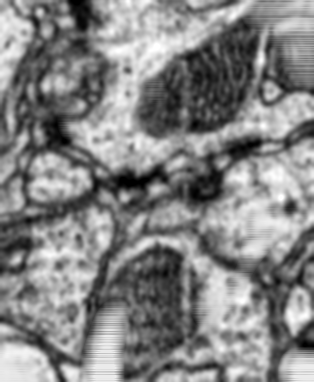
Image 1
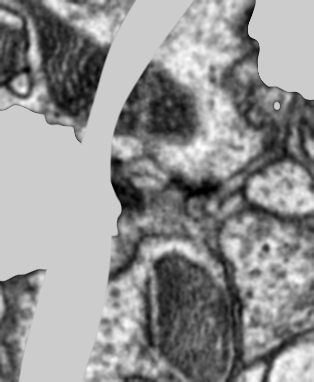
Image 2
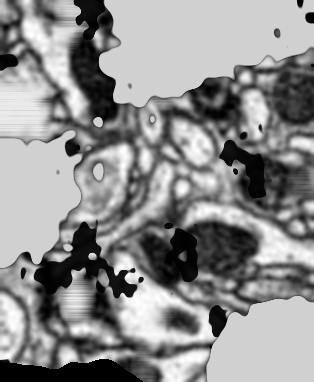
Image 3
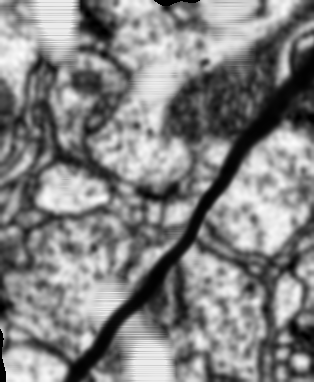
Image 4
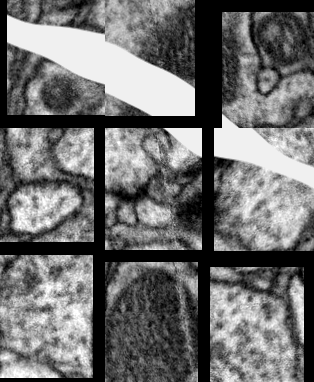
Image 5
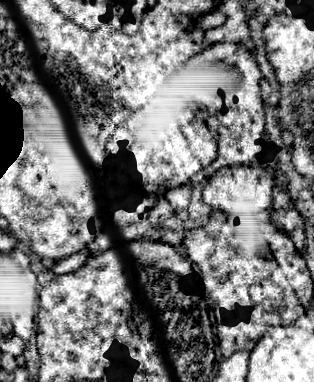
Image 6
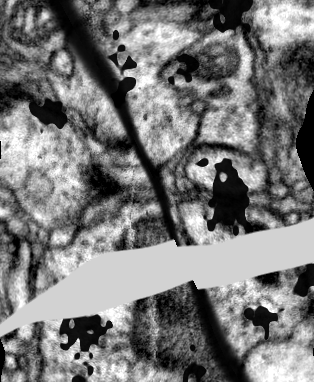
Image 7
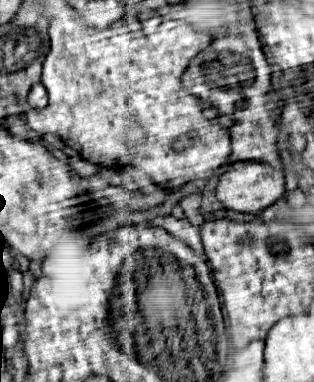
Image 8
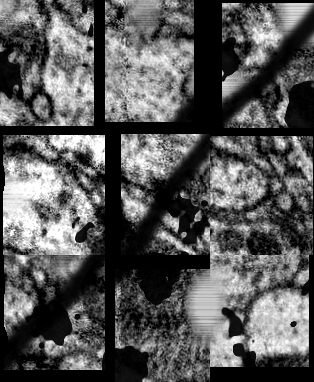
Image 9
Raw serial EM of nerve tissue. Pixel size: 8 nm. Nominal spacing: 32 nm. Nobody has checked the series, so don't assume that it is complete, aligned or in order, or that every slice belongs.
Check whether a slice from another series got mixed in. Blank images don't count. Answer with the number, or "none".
3

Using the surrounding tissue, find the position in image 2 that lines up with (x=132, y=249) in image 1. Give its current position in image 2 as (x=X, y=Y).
(x=197, y=254)

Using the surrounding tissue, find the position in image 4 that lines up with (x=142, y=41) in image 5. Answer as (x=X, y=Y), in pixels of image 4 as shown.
(x=186, y=89)

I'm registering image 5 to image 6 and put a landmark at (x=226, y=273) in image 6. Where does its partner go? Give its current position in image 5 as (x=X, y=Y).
(x=73, y=293)

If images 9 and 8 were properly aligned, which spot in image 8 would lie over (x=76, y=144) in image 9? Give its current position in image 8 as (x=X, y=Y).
(x=56, y=125)

